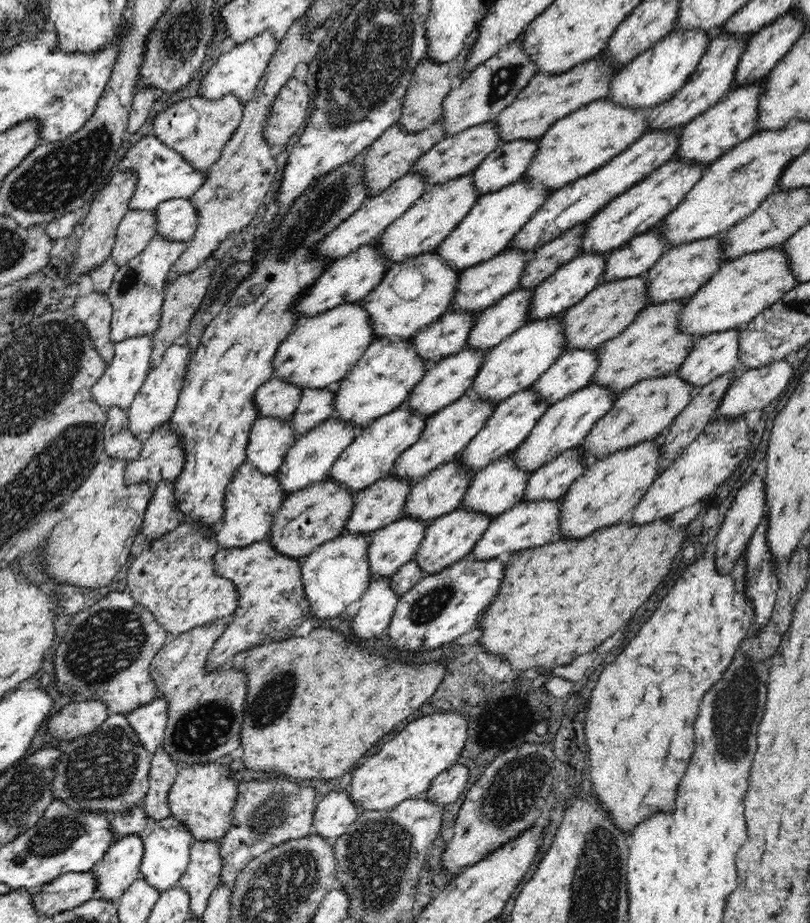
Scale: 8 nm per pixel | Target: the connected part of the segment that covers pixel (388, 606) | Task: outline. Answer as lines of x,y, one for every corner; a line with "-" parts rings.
375,576
370,581
364,596
359,600
359,612
351,622
352,634
358,639
370,640
387,631
401,597
392,590
391,576

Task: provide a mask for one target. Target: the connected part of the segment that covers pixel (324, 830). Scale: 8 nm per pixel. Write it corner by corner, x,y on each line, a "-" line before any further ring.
348,789
327,792
327,795
323,795
321,801
318,802
311,832
328,839
338,839
358,818
360,811
361,809
350,799

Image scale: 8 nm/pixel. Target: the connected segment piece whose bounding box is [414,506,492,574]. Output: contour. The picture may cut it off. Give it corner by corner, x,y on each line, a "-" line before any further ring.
464,506
440,515
428,523
426,536
424,536
424,540
422,540
422,544
420,544
420,548
418,548
414,559
422,565
422,569
426,571
426,574
436,574
444,570
449,564
470,555
476,546
476,542
488,530
491,522
492,518
490,514
470,510

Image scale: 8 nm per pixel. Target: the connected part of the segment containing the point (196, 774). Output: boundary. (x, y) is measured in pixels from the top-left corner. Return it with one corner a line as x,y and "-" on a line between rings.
227,759
192,763
179,769
168,803
172,815
188,825
197,840
221,840
232,826
232,812
241,789
242,784
234,779

